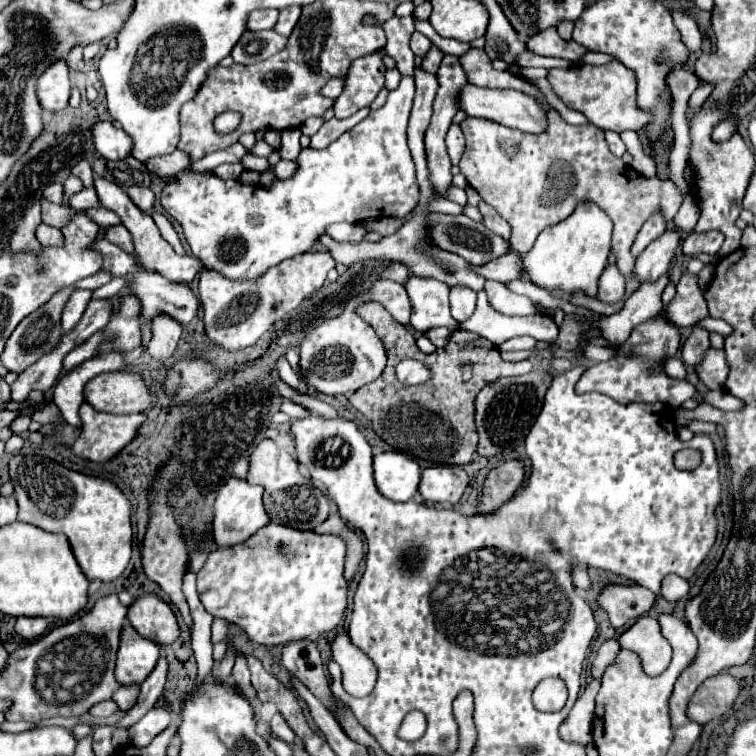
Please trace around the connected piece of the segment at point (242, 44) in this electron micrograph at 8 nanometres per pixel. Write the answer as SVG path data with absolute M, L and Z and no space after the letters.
M244 31L240 41L232 49L232 59L234 63L258 63L274 53L282 51L288 43L288 37L278 35L276 31Z

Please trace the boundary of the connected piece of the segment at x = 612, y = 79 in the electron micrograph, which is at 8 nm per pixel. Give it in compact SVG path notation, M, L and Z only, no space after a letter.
M610 61L598 67L576 65L574 69L550 69L548 81L556 95L570 109L584 113L588 121L604 131L640 131L648 123L648 113L640 113L636 109L636 77L632 77L632 71L618 61Z

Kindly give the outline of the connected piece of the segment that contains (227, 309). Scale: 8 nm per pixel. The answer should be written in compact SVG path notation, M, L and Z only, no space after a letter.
M308 251L270 267L256 281L230 279L218 271L204 269L200 273L198 293L204 305L204 325L210 341L222 345L228 351L254 345L278 319L282 319L286 313L296 309L302 299L320 289L332 267L334 259L328 251Z

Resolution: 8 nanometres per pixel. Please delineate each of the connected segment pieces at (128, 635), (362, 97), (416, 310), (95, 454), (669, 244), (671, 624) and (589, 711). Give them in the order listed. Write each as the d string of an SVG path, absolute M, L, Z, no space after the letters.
M130 625L124 627L118 661L116 661L116 679L122 685L140 685L156 667L160 657L160 647L136 633Z
M376 51L356 59L350 67L350 73L344 83L344 91L334 101L334 117L344 119L356 113L362 107L368 107L378 91L384 87L384 63L382 57L386 51Z
M410 277L406 283L406 291L412 301L412 327L420 333L426 333L436 327L456 325L450 315L448 293L450 287L436 281L436 279L422 279Z
M84 403L79 409L79 415L84 427L74 445L70 447L72 455L94 461L94 463L106 463L112 457L116 457L128 443L132 443L138 437L138 429L146 421L146 413L124 413L124 415L112 415L112 413L100 413L89 403Z
M666 229L656 241L644 249L644 253L636 259L634 275L640 281L654 281L660 275L666 275L670 261L676 255L676 249L682 243L682 235L678 229Z
M660 615L658 621L662 625L662 635L670 641L674 649L674 657L666 671L672 671L670 667L674 667L676 671L682 673L694 661L698 651L698 641L690 627L684 621L678 621L674 615Z
M594 679L584 689L582 697L574 703L564 725L560 725L560 737L572 743L588 745L592 741L592 717L594 717L594 697L600 689L600 681Z

